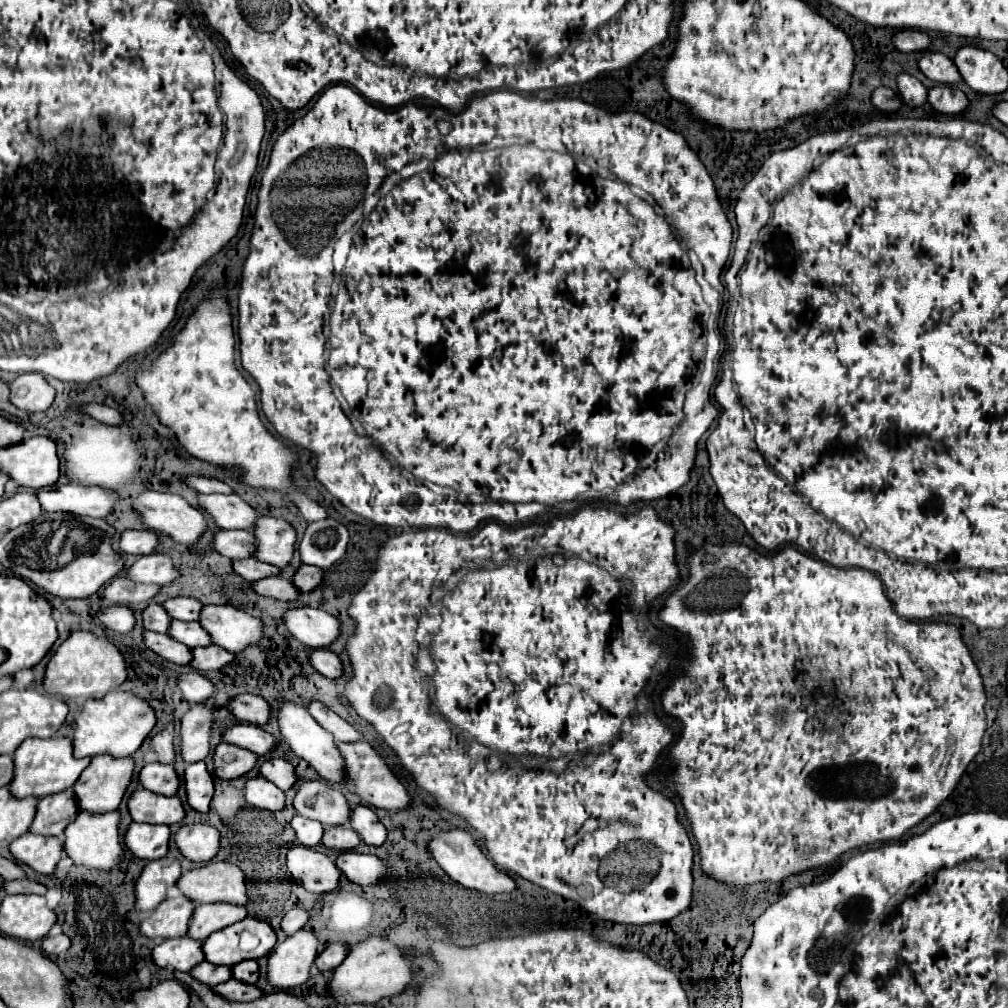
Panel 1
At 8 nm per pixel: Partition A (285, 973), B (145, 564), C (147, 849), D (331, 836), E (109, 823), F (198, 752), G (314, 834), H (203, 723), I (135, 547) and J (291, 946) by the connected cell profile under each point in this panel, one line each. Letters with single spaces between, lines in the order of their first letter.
A J
B
C
D
E
F H
G
I

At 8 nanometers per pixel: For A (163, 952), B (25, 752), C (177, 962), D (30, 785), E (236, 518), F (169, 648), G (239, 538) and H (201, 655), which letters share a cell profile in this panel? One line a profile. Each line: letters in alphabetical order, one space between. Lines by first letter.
A C
B D
E
F
G
H

